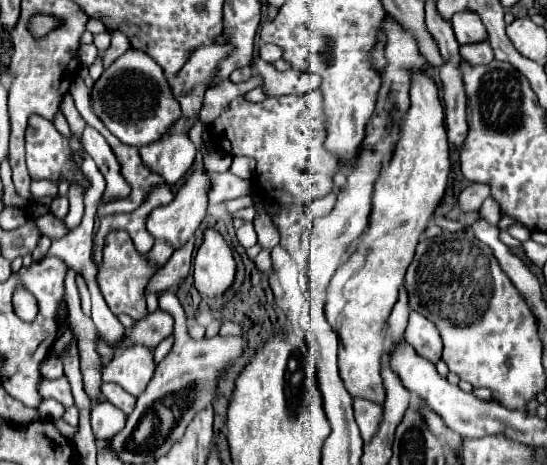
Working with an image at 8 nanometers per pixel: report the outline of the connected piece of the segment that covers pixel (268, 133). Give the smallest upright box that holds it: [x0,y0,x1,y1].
[211,89,341,271]

